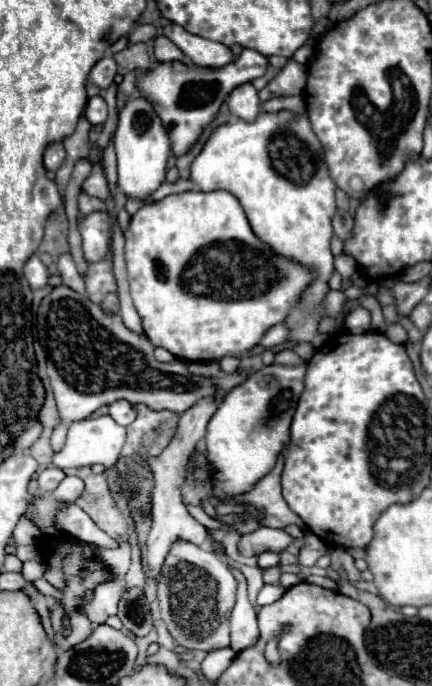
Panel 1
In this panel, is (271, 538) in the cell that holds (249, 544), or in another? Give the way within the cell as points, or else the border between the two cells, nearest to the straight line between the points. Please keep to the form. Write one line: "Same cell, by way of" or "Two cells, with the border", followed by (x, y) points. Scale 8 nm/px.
Same cell, by way of (260, 539)

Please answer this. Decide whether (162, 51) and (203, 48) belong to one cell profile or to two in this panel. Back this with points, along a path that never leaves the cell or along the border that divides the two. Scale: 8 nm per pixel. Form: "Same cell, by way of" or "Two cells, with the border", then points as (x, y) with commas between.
Two cells, with the border (160, 33), (168, 37), (181, 49), (184, 53), (185, 61)

